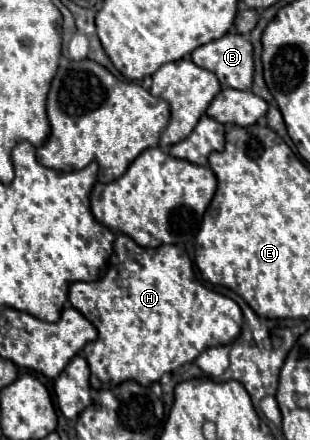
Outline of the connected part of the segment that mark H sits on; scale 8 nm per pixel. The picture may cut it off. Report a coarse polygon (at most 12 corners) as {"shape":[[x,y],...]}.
{"shape":[[117,235],[69,301],[93,389],[149,387],[231,345],[233,299],[177,245]]}

